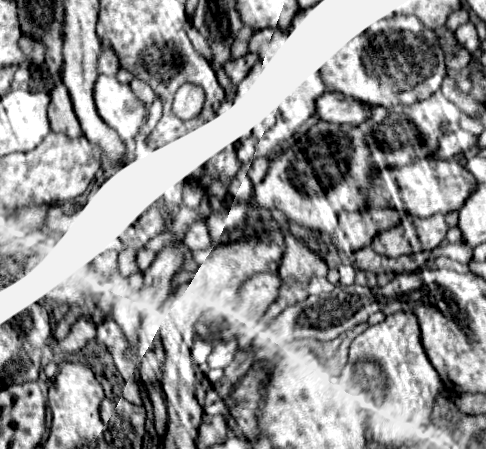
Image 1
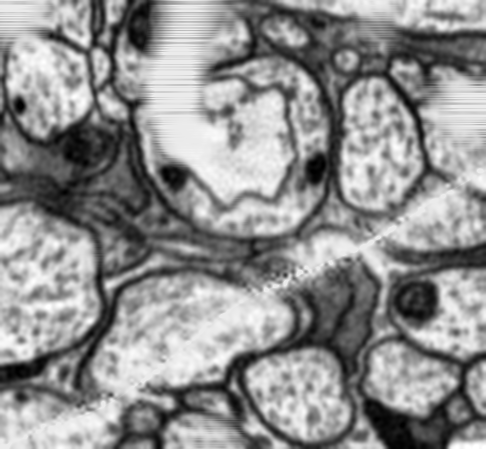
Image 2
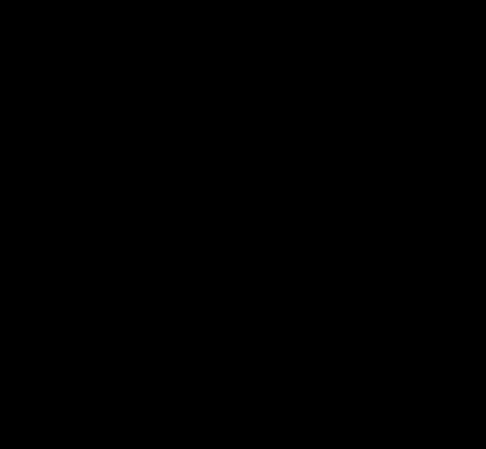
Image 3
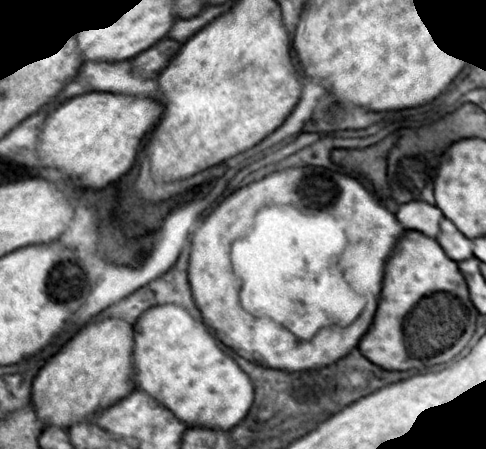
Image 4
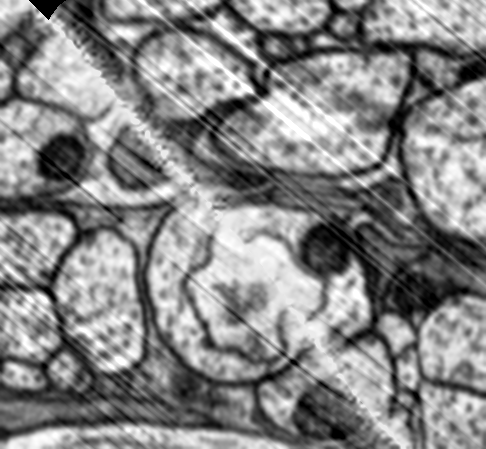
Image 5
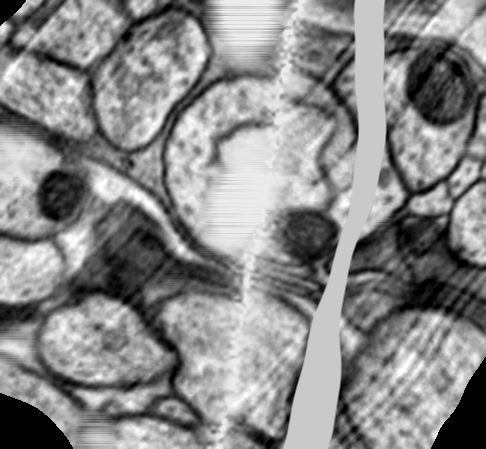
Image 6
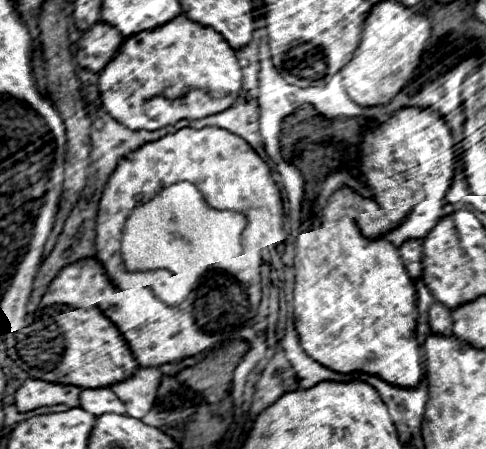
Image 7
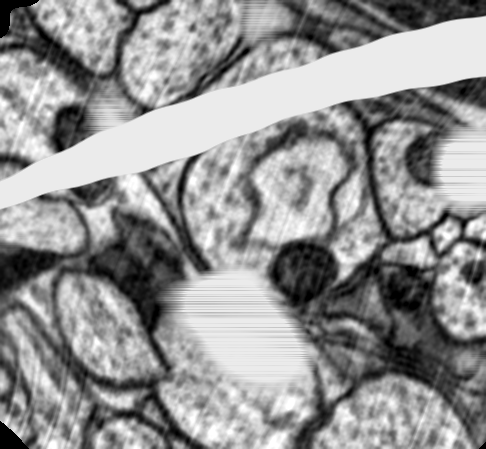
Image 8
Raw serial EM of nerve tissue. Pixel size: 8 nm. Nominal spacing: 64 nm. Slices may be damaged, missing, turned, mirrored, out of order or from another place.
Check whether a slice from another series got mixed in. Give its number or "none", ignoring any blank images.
1

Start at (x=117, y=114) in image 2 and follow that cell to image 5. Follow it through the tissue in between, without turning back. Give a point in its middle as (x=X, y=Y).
(x=398, y=330)

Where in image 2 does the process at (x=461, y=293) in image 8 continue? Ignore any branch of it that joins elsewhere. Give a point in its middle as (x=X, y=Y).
(x=48, y=84)

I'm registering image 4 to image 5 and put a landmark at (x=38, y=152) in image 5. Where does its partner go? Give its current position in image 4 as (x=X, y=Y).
(x=45, y=290)

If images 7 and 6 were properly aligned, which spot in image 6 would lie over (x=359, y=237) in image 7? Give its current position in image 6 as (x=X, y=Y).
(x=184, y=355)

